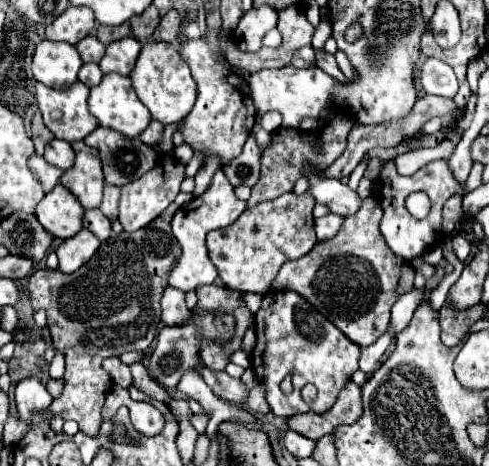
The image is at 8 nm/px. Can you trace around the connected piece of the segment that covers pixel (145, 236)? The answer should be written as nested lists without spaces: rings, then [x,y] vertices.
[[[172,203],[162,215],[158,215],[150,225],[120,235],[112,235],[106,239],[96,255],[82,265],[74,273],[62,273],[58,269],[38,269],[30,275],[28,291],[32,309],[44,309],[48,315],[48,327],[52,333],[52,339],[56,343],[56,349],[66,355],[66,373],[64,373],[64,393],[54,399],[48,407],[48,413],[44,411],[44,417],[52,419],[60,415],[62,419],[74,419],[80,425],[80,431],[88,437],[96,437],[100,431],[100,411],[104,405],[104,397],[110,391],[112,377],[102,369],[102,359],[110,355],[120,355],[124,351],[146,351],[160,327],[160,299],[162,293],[168,287],[168,273],[172,271],[172,265],[180,257],[180,243],[176,237],[172,237],[170,221],[176,213],[178,205]]]

